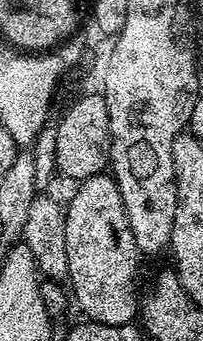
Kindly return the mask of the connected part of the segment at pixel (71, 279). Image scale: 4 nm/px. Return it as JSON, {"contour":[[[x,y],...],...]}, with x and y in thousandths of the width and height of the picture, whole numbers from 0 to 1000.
{"contour":[[[537,504],[478,507],[399,534],[315,613],[315,701],[335,736],[335,848],[429,941],[517,953],[631,953],[690,918],[680,765],[690,745],[611,619],[591,548]]]}

